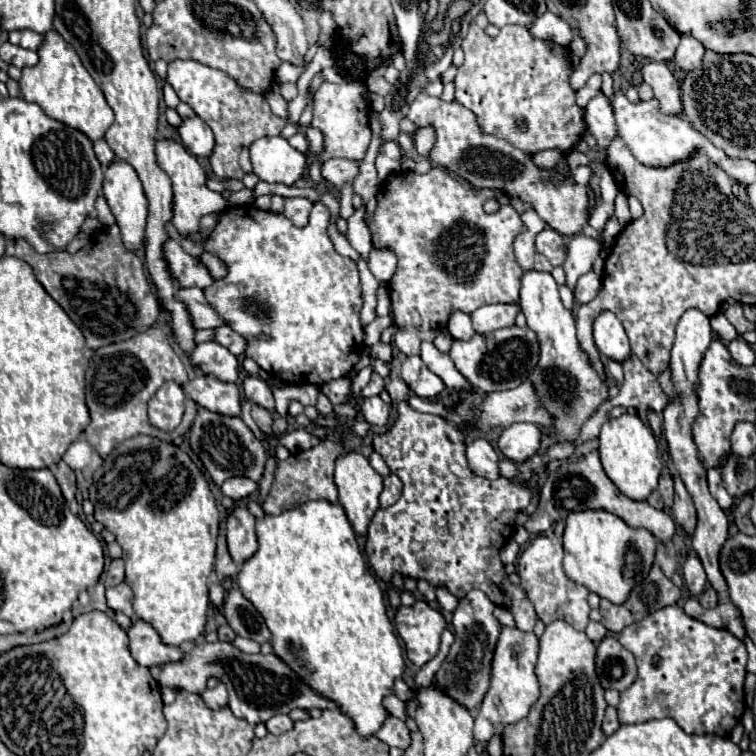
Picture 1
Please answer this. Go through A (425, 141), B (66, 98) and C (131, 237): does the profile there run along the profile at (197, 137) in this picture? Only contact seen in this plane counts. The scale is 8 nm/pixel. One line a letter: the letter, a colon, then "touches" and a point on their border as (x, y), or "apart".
A: apart
B: apart
C: apart

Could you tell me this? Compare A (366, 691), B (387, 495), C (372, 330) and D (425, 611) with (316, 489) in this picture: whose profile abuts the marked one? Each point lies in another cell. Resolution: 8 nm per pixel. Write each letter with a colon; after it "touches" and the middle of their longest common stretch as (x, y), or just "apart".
A: touches (301, 505)
B: apart
C: apart
D: apart

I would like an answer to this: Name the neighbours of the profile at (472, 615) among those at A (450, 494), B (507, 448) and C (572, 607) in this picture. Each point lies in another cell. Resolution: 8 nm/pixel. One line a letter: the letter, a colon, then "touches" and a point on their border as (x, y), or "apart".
A: touches (481, 591)
B: apart
C: apart

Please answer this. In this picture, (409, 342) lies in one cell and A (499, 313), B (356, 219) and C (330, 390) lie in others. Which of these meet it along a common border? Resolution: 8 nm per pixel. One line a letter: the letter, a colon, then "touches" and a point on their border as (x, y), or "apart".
A: touches (493, 303)
B: touches (370, 235)
C: apart

